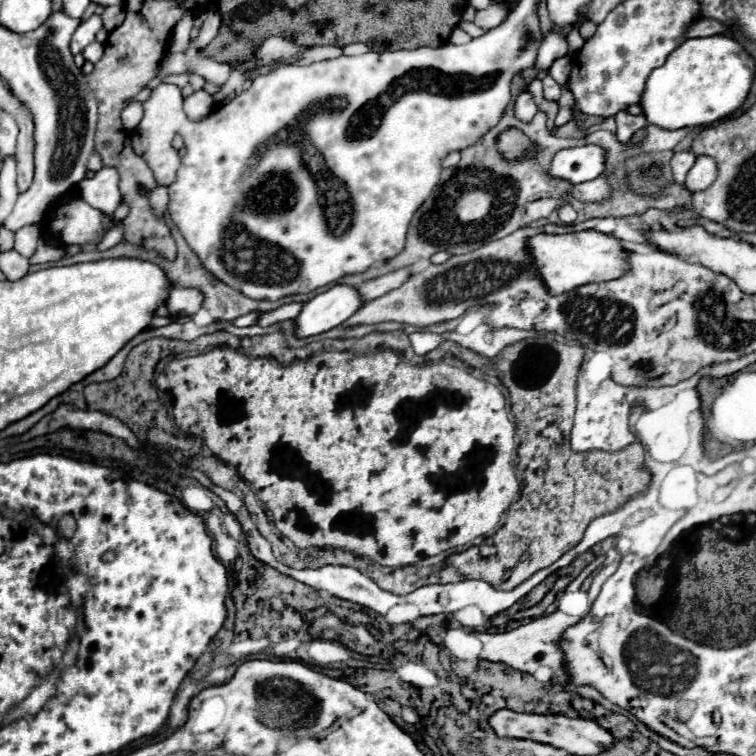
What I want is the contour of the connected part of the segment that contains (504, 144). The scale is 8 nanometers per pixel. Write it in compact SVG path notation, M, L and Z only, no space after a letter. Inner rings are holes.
M507 128L497 136L497 150L505 160L517 160L525 154L533 154L537 150L537 144L531 142L531 138L521 130Z

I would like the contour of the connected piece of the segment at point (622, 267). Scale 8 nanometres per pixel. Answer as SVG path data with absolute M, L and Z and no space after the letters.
M587 230L587 232L573 232L563 236L539 234L529 240L529 250L533 252L533 268L545 280L549 292L563 294L591 282L607 282L621 278L629 270L627 250L623 248L621 240L611 234Z

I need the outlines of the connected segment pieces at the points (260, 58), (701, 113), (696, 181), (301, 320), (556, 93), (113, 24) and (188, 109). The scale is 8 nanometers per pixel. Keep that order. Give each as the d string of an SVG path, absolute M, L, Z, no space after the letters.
M269 36L263 46L255 52L255 60L253 62L247 62L247 64L239 64L239 66L233 66L235 70L253 70L257 66L265 66L273 60L281 60L281 58L289 58L297 52L305 50L303 46L297 46L295 40L291 38L281 38L281 36Z
M717 34L709 38L691 38L685 40L661 68L655 68L645 84L645 94L641 106L645 110L645 118L649 124L677 130L677 128L695 128L719 122L731 116L735 110L743 106L747 94L751 90L755 78L755 58L733 38L727 34Z
M695 156L695 164L693 168L687 172L687 180L685 180L685 188L689 192L701 192L707 186L711 186L717 178L717 164L711 156Z
M335 284L327 292L315 296L303 306L301 314L297 316L297 336L307 338L307 336L323 334L343 324L363 304L365 302L355 286Z
M549 74L543 78L543 90L545 90L545 98L553 102L557 102L561 96L561 86Z
M107 6L101 16L103 16L103 26L105 26L105 30L111 32L113 28L117 28L117 24L121 24L121 20L125 18L125 12L123 12L121 6Z
M197 90L193 92L189 98L184 100L184 111L187 116L194 121L194 108L199 104L199 112L209 112L211 110L211 94L207 94L205 90Z

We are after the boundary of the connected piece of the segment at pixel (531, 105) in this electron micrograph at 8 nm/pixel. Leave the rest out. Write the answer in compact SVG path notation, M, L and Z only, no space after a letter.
M529 92L519 94L519 98L517 98L517 102L515 102L515 116L517 116L519 120L529 122L529 120L535 116L537 110L539 110L539 108L537 108L537 104L535 104L535 100L533 100L533 96L531 96Z

